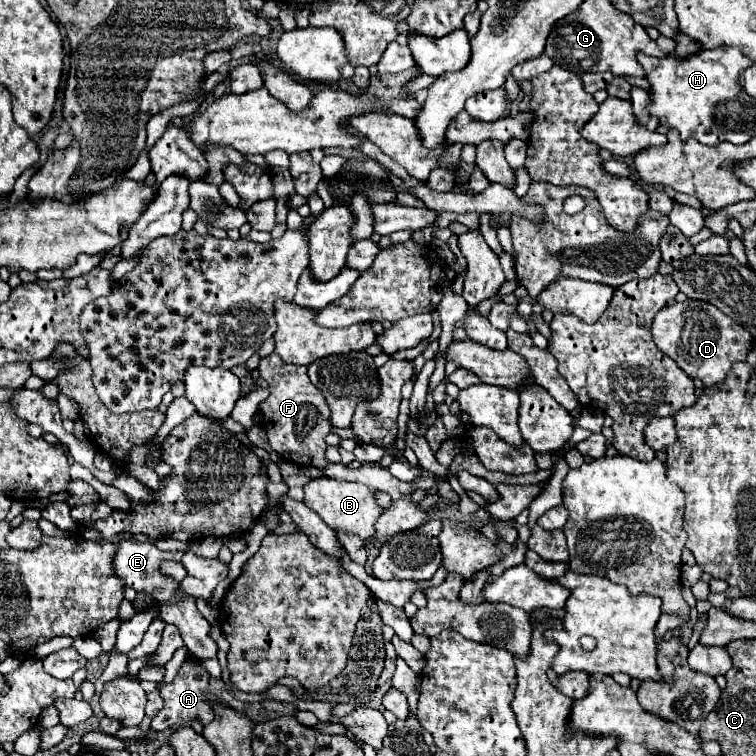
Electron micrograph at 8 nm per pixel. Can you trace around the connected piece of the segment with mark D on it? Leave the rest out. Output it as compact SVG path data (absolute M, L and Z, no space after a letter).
M686 300L662 308L652 322L654 344L670 356L690 378L702 380L704 386L718 384L726 378L736 362L744 362L748 350L752 348L752 336L730 316L708 302Z

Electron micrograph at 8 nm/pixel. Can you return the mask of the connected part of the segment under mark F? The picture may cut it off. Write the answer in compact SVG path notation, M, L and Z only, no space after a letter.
M270 354L260 360L260 378L268 382L270 396L260 402L260 418L264 422L268 442L284 460L290 460L300 466L326 468L326 434L332 430L330 408L318 388L310 382L306 366L282 364L278 354Z

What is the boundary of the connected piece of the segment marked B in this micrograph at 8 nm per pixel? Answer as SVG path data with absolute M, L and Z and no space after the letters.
M316 478L304 486L304 504L314 510L326 524L330 524L330 528L338 532L356 534L366 540L374 534L374 524L382 512L382 508L374 500L374 494L376 490L364 484L340 482L334 478Z

